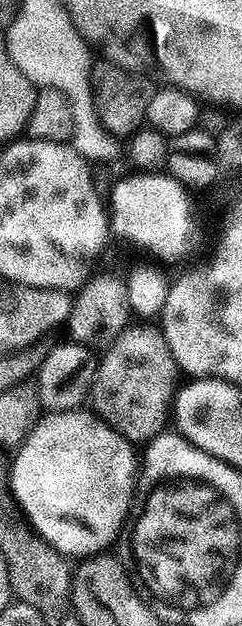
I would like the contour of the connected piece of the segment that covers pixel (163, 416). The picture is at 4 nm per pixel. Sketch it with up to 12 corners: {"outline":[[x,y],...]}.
{"outline":[[156,324],[97,362],[91,409],[134,443],[166,432],[179,368]]}

